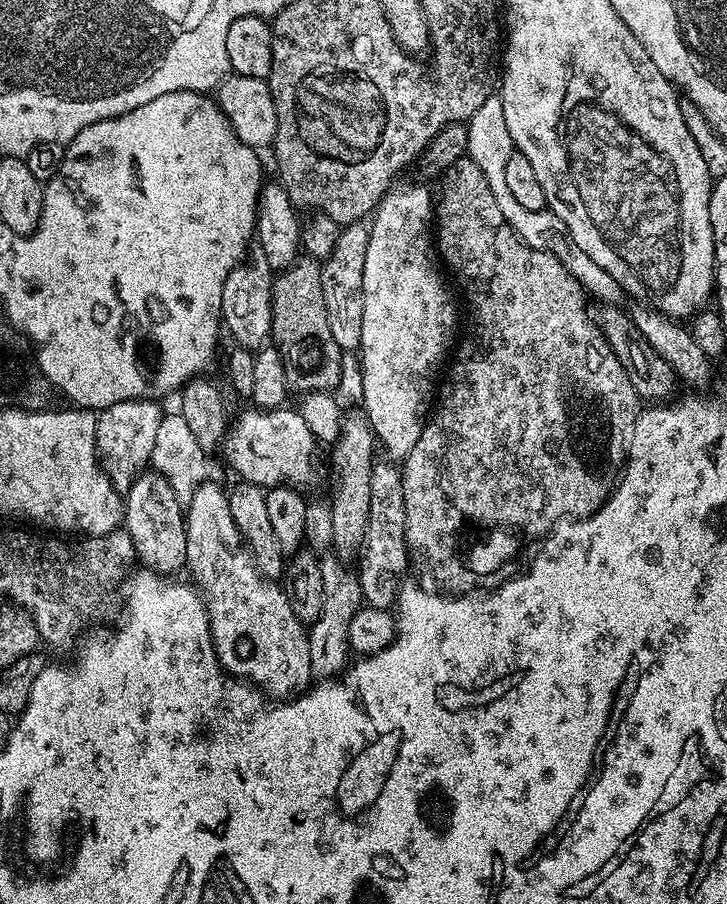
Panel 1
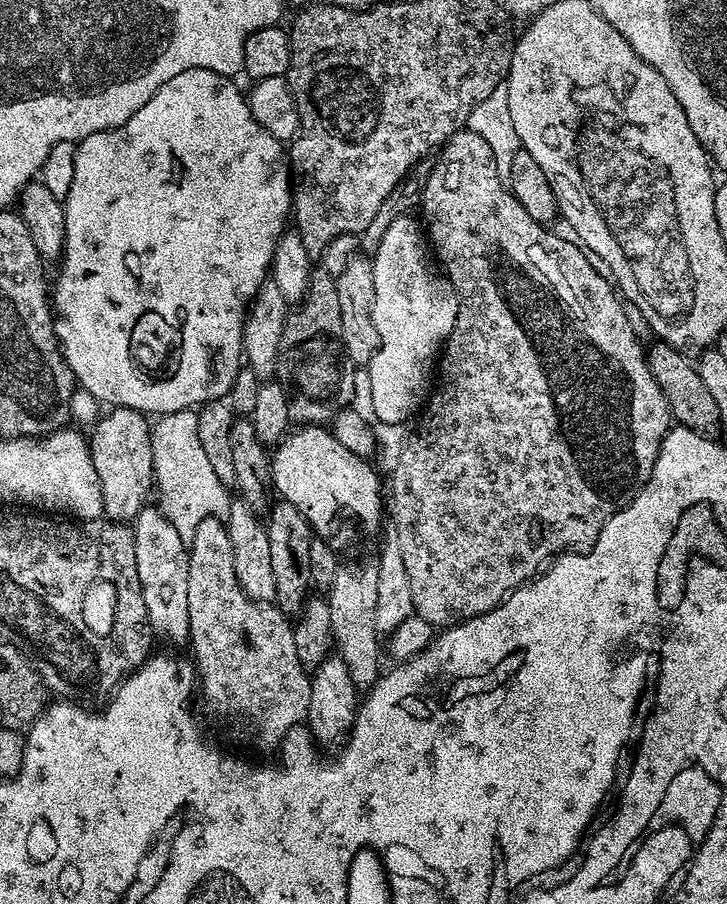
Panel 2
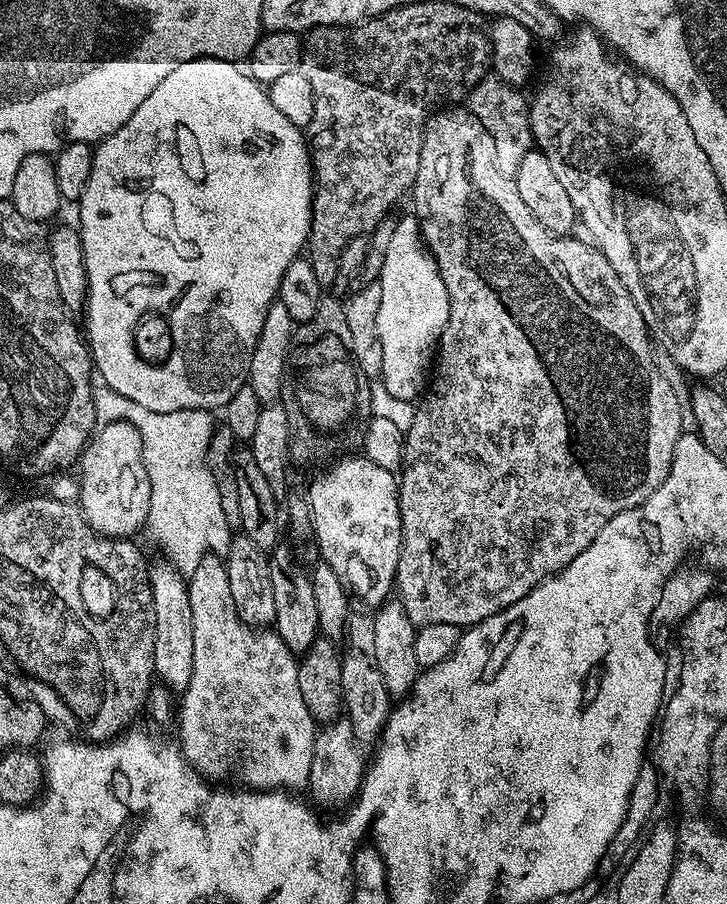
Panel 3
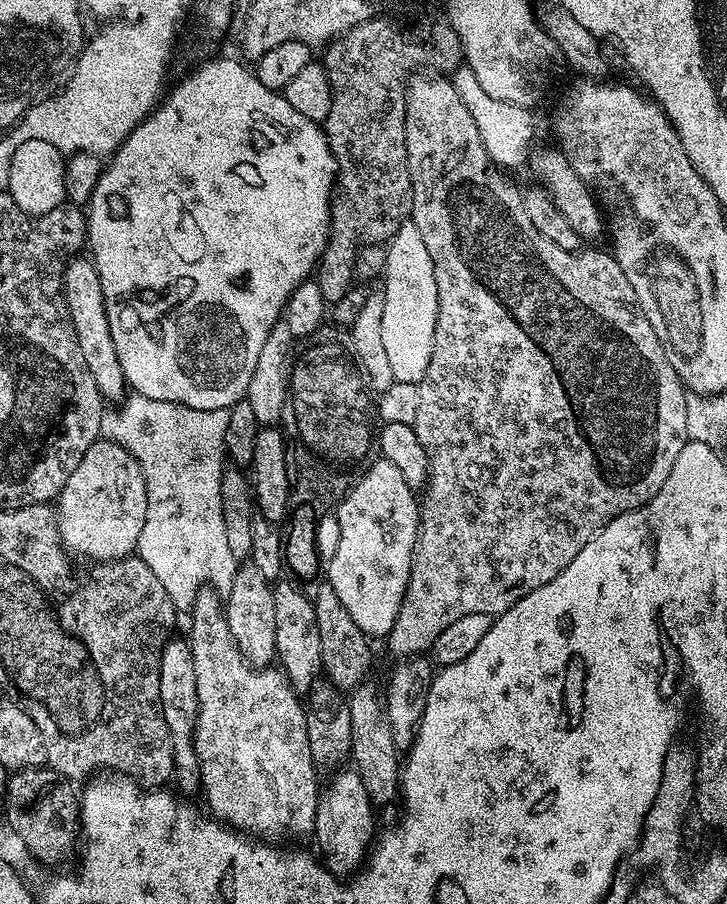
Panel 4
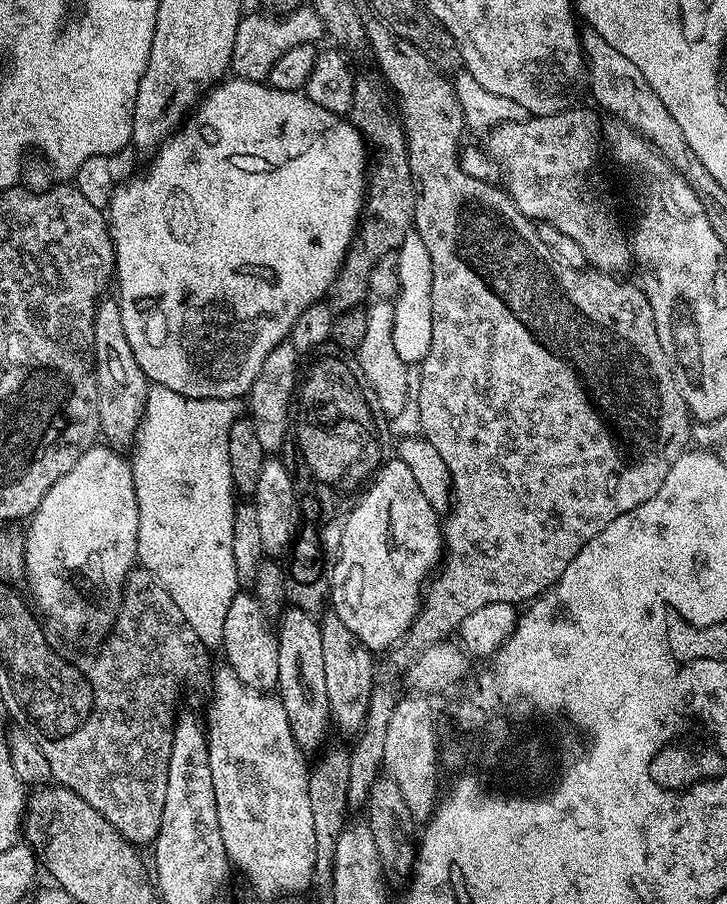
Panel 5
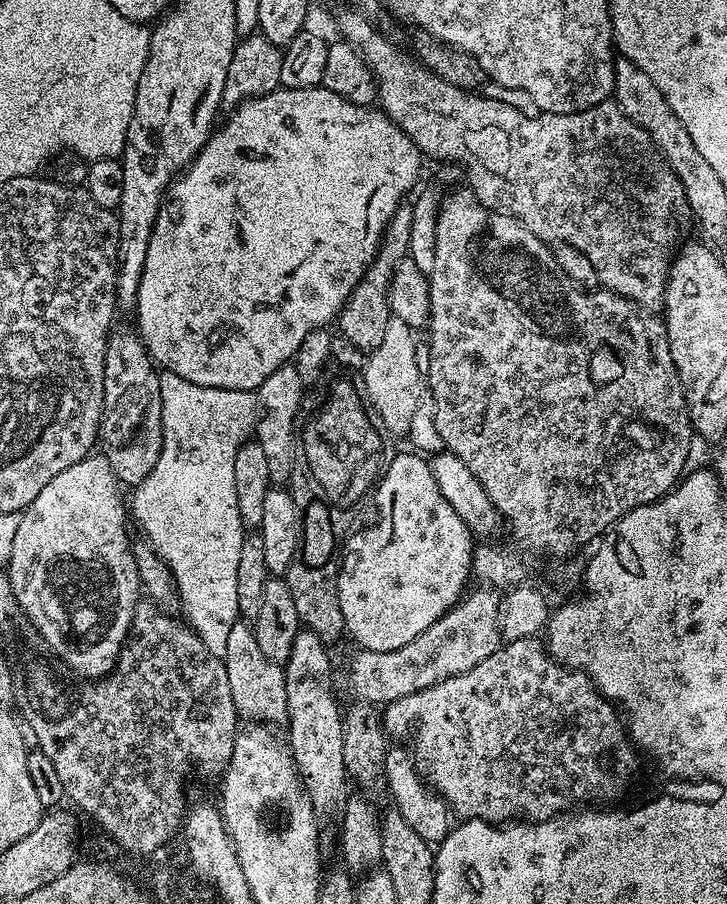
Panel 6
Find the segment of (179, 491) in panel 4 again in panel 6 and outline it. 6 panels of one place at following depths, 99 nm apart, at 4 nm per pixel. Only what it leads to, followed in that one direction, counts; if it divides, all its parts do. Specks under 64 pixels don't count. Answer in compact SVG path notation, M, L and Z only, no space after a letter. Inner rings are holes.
M160 372L160 394L162 396L162 450L158 454L158 462L154 470L145 480L135 485L136 492L130 496L130 516L140 523L140 528L144 531L143 539L158 553L164 560L164 564L172 571L172 578L176 582L176 594L179 603L184 603L183 619L189 628L202 638L202 646L210 650L210 654L223 657L226 654L226 646L230 630L241 619L240 607L238 606L238 557L242 551L242 542L246 535L246 529L242 518L238 514L238 494L234 494L234 454L244 444L244 441L253 435L258 419L258 396L256 392L246 390L226 390L225 388L207 388L206 386L196 386L194 382L186 382L178 378L178 374L173 372Z

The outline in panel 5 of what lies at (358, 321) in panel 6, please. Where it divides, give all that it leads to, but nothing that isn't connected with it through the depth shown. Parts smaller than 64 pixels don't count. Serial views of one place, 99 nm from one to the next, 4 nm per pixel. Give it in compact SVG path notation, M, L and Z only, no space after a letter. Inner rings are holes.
M357 79L350 119L369 145L376 144L376 152L374 148L370 156L370 167L366 172L364 210L356 237L352 239L348 253L345 254L342 266L326 297L327 303L331 304L332 311L336 314L343 314L349 308L361 307L369 299L370 270L374 270L374 262L378 262L382 254L395 252L400 248L406 234L413 231L416 223L416 191L410 174L404 130L397 113L393 109L392 112L388 109L388 104L374 81Z

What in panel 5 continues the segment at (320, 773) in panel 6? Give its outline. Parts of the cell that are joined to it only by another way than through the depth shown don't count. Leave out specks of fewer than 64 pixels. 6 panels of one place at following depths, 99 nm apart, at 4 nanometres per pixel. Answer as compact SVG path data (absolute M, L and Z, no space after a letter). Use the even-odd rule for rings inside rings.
M288 606L280 613L278 623L278 695L286 710L286 718L290 718L290 730L298 742L300 751L316 754L325 747L328 724L330 728L330 698L326 698L320 620L311 612Z

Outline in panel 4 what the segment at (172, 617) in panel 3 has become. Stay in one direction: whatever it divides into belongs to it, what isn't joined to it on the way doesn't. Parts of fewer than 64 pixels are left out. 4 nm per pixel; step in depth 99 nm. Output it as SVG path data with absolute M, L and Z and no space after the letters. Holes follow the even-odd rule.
M173 638L168 641L168 645L162 650L162 658L160 659L160 669L158 670L158 694L162 702L162 714L166 718L166 730L170 730L170 742L174 750L174 784L181 788L179 791L196 792L201 791L200 787L200 763L198 762L198 754L194 746L194 734L198 726L198 678L194 674L194 654L192 653L192 645L187 639Z

